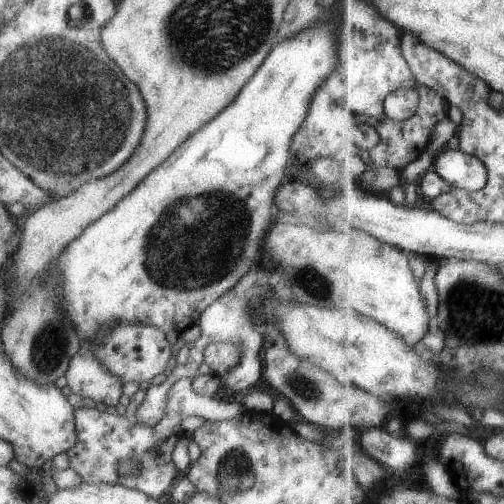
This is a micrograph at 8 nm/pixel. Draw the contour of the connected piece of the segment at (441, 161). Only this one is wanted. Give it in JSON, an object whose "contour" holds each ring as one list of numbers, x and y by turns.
{"contour":[[445,149,436,156,433,167,456,191,478,193,489,184,487,164,461,149]]}

